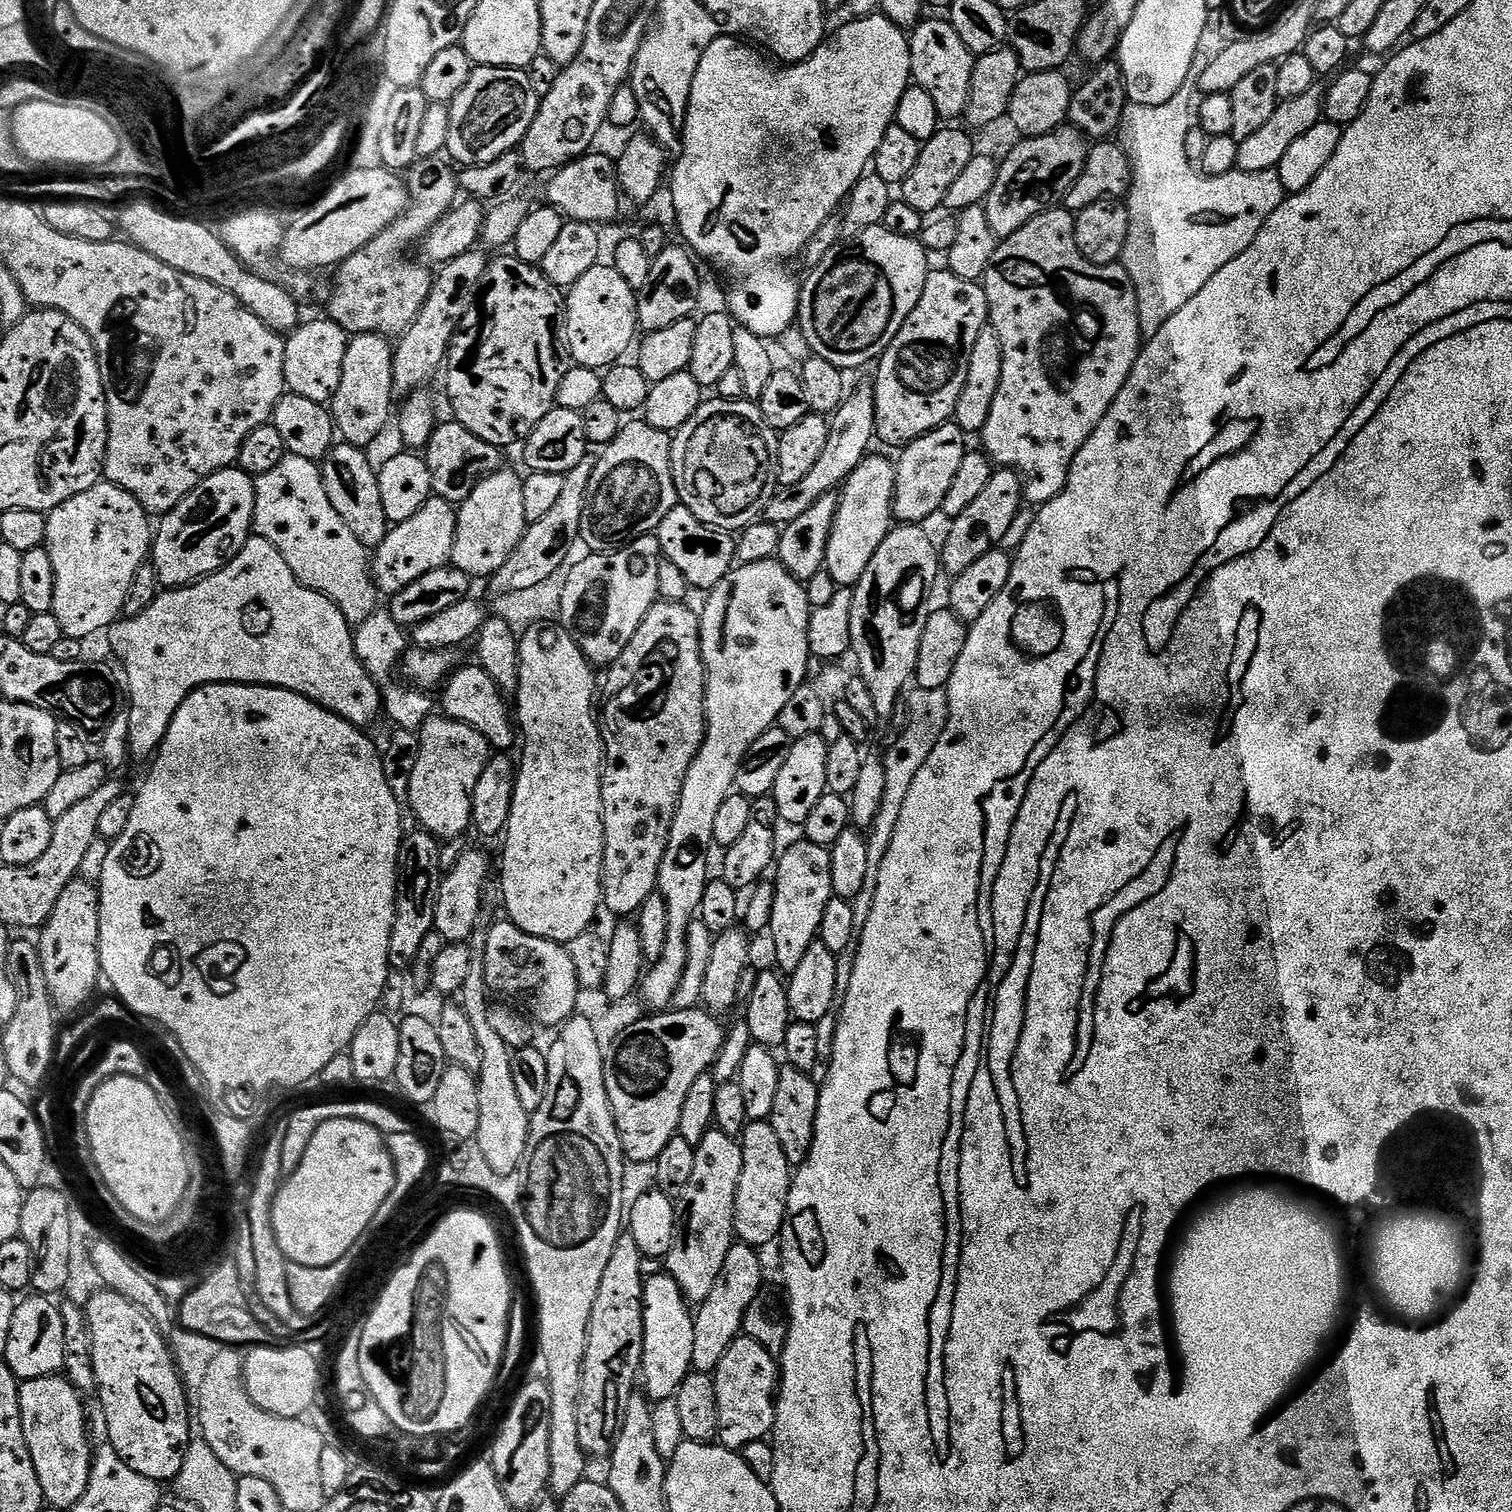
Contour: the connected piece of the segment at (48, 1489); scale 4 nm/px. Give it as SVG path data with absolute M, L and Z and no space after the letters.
M63 1375L43 1376L25 1380L20 1385L20 1413L22 1430L38 1482L42 1486L45 1505L71 1510L86 1494L94 1444L88 1441L88 1428L84 1425L84 1404L76 1387Z

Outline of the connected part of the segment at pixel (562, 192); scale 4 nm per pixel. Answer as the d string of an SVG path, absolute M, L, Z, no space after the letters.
M595 152L579 156L577 160L571 160L563 168L551 173L547 203L557 208L568 220L605 226L619 218L622 193L620 180L616 176L616 160Z

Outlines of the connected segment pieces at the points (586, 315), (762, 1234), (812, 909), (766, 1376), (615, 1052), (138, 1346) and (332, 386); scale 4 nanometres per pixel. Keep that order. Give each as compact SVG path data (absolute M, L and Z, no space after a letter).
M611 263L595 264L566 292L566 343L571 359L579 367L607 370L621 363L638 336L637 292Z
M753 1120L748 1123L739 1137L739 1142L742 1150L742 1178L738 1178L734 1202L734 1236L741 1244L764 1250L764 1247L771 1240L773 1243L784 1229L788 1192L792 1188L794 1172L767 1120Z
M800 838L797 839L797 844L792 844L788 849L779 853L778 859L774 864L774 873L776 872L776 880L774 879L774 910L772 911L772 917L768 923L768 932L770 937L772 936L772 952L776 955L775 967L779 969L781 973L790 974L794 970L798 970L798 965L802 963L802 957L805 956L806 950L810 950L812 944L817 943L820 927L822 926L822 914L826 910L826 906L834 898L832 894L832 883L830 882L830 851L822 846L814 846L814 842Z
M739 1335L726 1350L714 1373L718 1394L718 1443L731 1452L740 1452L750 1442L768 1440L776 1421L778 1395L778 1360L758 1342Z
M703 1007L677 1008L645 1015L615 1039L604 1057L606 1094L610 1098L620 1145L631 1163L633 1160L636 1164L651 1165L666 1149L666 1144L678 1135L682 1106L690 1086L694 1086L697 1078L706 1075L711 1069L708 1067L719 1058L724 1048L724 1028L720 1024L723 1023Z
M109 1290L95 1293L89 1298L86 1311L92 1335L96 1387L100 1408L104 1411L104 1424L108 1427L107 1443L116 1451L118 1458L130 1466L130 1470L138 1470L138 1474L146 1474L146 1478L157 1482L175 1481L193 1439L194 1424L188 1421L189 1393L173 1359L169 1341L139 1306L120 1293Z
M321 318L301 323L299 326L287 333L284 341L284 382L287 391L294 396L310 398L310 402L318 402L327 405L334 398L338 390L338 382L342 382L342 361L346 359L348 349L349 333L342 330L333 320Z

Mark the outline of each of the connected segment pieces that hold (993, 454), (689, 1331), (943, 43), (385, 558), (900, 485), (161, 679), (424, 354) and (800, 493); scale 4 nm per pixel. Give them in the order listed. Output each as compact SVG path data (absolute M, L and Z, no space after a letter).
M1053 206L1048 211L1035 216L1026 226L1022 226L1012 236L1001 239L996 245L994 258L990 258L990 266L986 266L982 287L988 299L988 319L998 330L998 338L1002 341L1002 378L998 382L998 394L994 394L994 406L990 406L990 418L986 418L986 426L982 433L986 453L993 465L1000 468L1011 468L1024 481L1024 499L1030 505L1049 504L1062 490L1068 481L1070 466L1082 450L1086 438L1094 434L1098 422L1106 418L1106 410L1118 398L1122 386L1126 386L1126 378L1134 370L1134 362L1142 351L1142 337L1138 322L1138 298L1134 290L1134 282L1130 282L1130 274L1123 263L1095 264L1090 262L1078 250L1076 241L1076 217L1063 206Z
M667 1274L649 1275L644 1282L644 1341L639 1375L647 1399L652 1402L670 1400L682 1382L693 1371L694 1322L696 1317L678 1282Z
M924 18L911 29L908 45L915 87L930 94L941 121L959 121L970 102L970 78L974 74L976 57L970 50L966 50L962 38L958 38L958 30L954 30L954 26L947 19Z
M433 495L414 518L389 527L386 538L370 556L370 571L377 589L384 594L395 594L422 578L422 574L449 567L456 537L456 514L457 509L449 500Z
M949 422L903 445L901 452L904 453L895 461L896 489L892 499L892 514L899 523L923 525L928 522L924 520L940 512L946 493L954 483L954 474L958 474L958 466L962 466L968 440L957 424Z
M255 534L249 536L246 546L226 567L219 568L212 575L196 581L195 584L188 584L185 588L169 588L161 591L156 600L150 602L148 608L142 610L140 614L121 618L107 629L106 637L108 636L109 642L112 643L117 658L124 663L125 677L123 676L123 679L126 681L127 699L128 696L132 699L132 705L128 704L126 708L130 722L129 757L133 761L135 759L145 760L145 762L151 761L157 750L160 749L161 742L166 738L166 730L170 730L170 722L174 722L174 714L178 710L178 706L182 706L182 702L195 688L200 688L204 684L264 684L268 688L290 690L294 694L302 694L313 700L318 706L346 718L346 722L357 726L369 726L368 724L375 722L376 715L381 715L382 688L375 684L373 678L370 678L370 674L363 668L362 662L356 657L353 631L353 625L348 623L348 619L342 614L342 610L338 610L338 606L333 600L302 586L302 582L298 582L298 578L294 578L294 570L290 570L290 566L286 566L286 558L282 558L282 554L278 554L276 547L270 542L266 542L266 538Z
M473 250L454 258L435 273L432 289L418 318L414 318L404 335L399 337L392 354L397 393L411 394L423 389L428 386L424 384L435 378L436 371L445 367L448 350L452 347L452 337L456 335L456 327L462 322L466 310L470 310L478 290L478 281L489 263L489 257L484 257L480 250Z
M871 383L860 384L849 391L838 410L832 413L828 420L828 437L826 447L822 450L818 462L797 484L785 484L777 487L776 493L771 493L763 519L769 524L783 526L796 521L805 510L810 510L818 498L835 493L845 480L858 470L865 456L869 455L871 444L874 444L876 434L876 389Z

